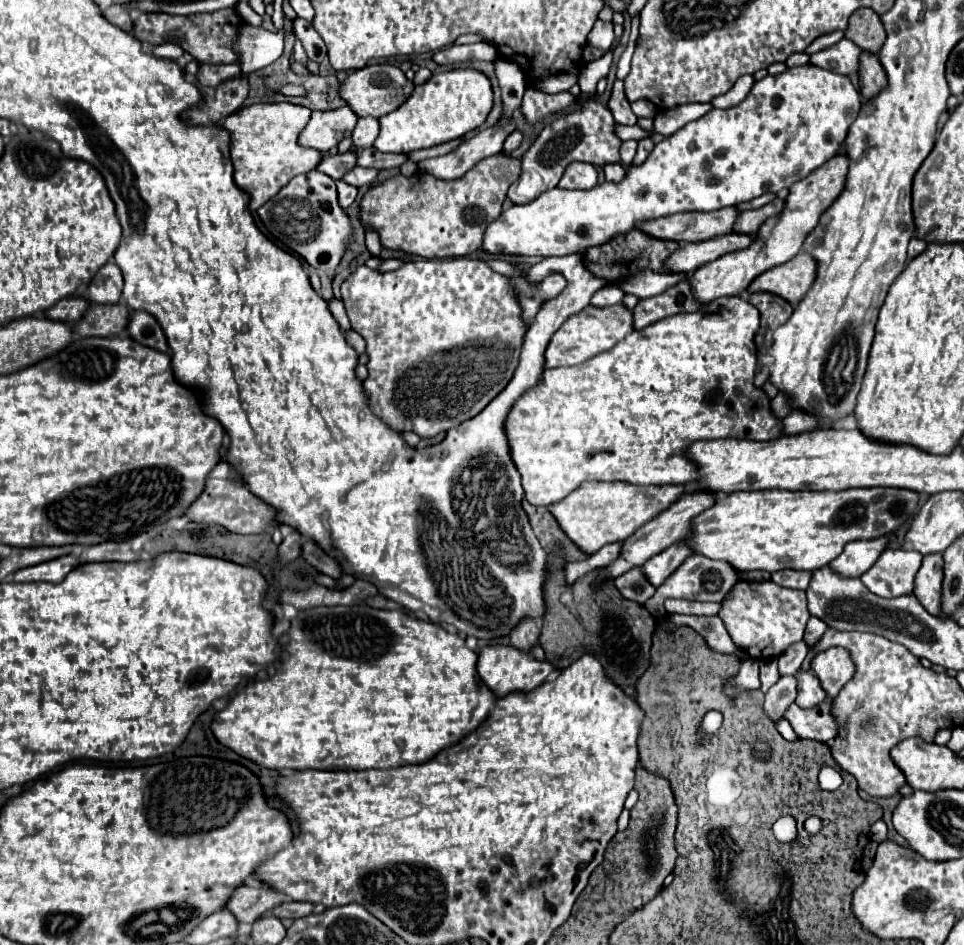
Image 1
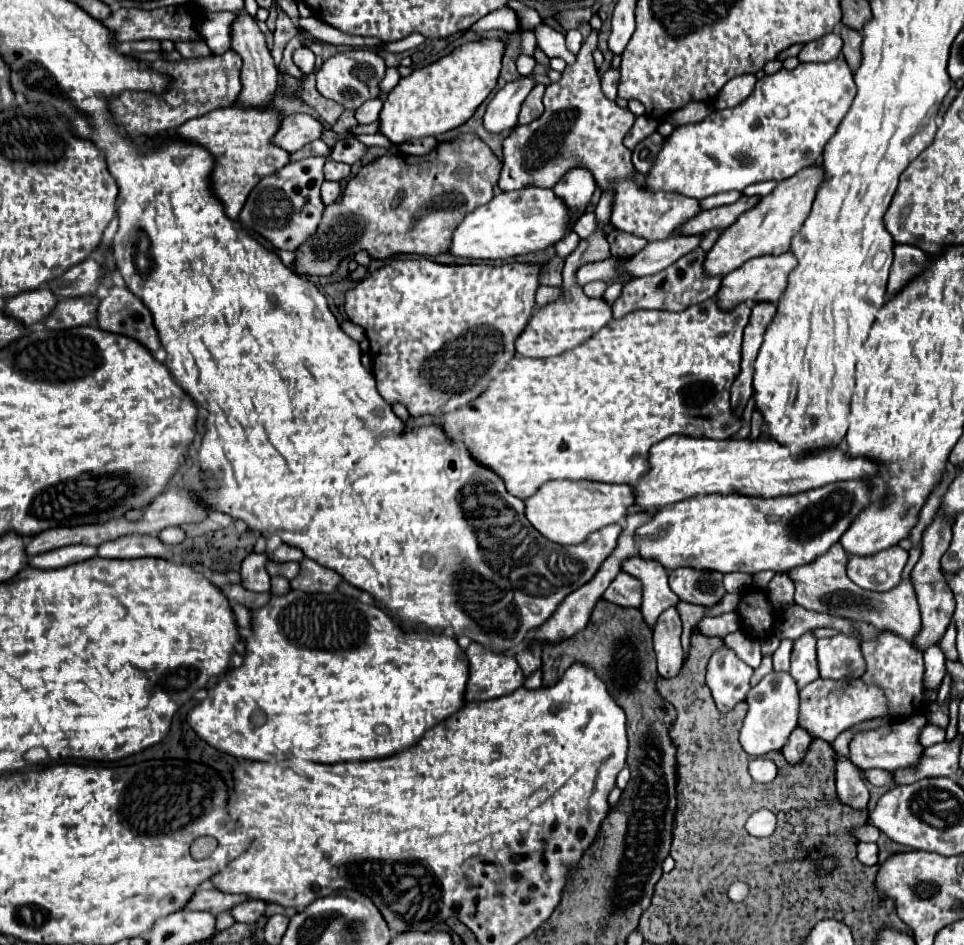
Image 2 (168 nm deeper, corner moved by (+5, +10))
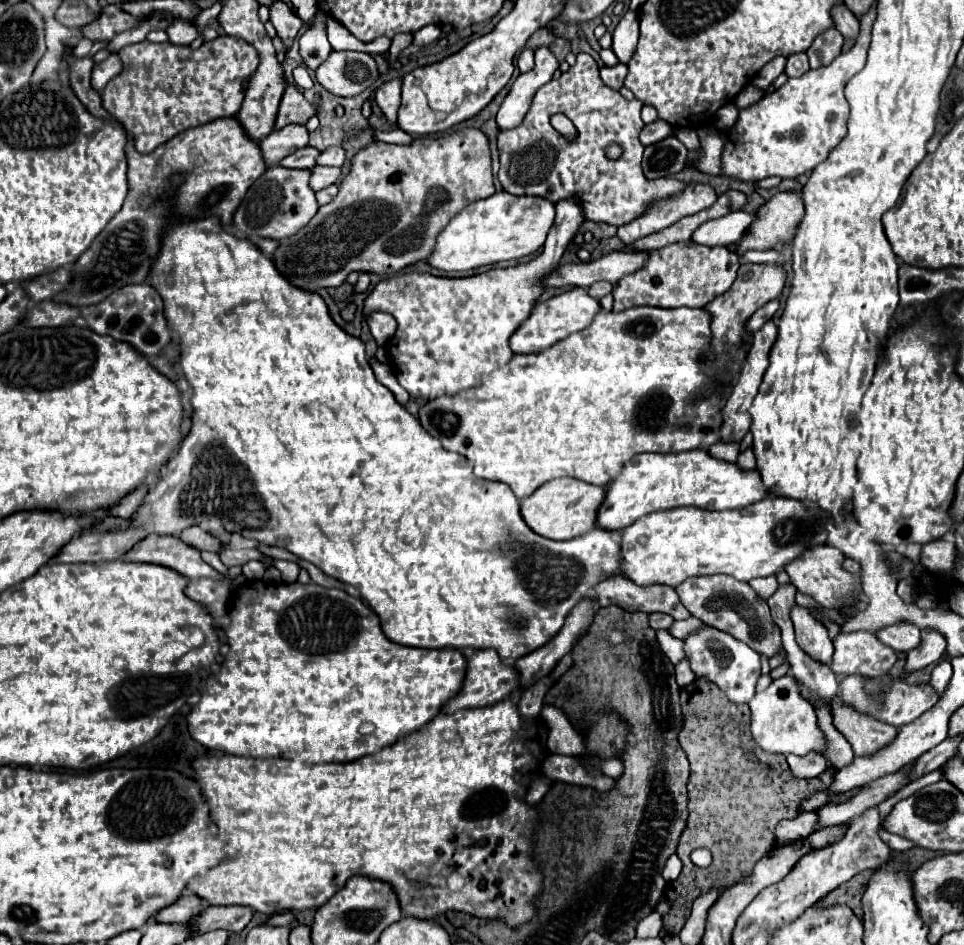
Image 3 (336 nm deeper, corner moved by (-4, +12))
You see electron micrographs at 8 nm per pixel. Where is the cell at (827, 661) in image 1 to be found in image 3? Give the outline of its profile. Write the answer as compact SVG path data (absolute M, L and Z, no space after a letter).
M839 632L833 640L835 654L831 670L835 676L861 674L879 678L895 664L897 654L893 648L881 644L871 632Z

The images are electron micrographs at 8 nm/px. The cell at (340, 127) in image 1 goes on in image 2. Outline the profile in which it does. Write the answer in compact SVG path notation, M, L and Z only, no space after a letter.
M294 114L294 116L286 116L284 122L280 122L280 128L274 134L272 144L286 152L296 152L302 146L318 140L322 132L324 132L324 126L312 116Z

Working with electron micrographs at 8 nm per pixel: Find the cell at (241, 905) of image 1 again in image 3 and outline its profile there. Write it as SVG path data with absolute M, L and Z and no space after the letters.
M183 892L183 896L181 896L175 904L163 908L163 910L155 916L155 920L157 920L157 922L167 922L167 924L191 922L191 920L195 920L195 918L199 916L199 912L203 912L205 906L207 906L205 900L201 900L197 894Z

